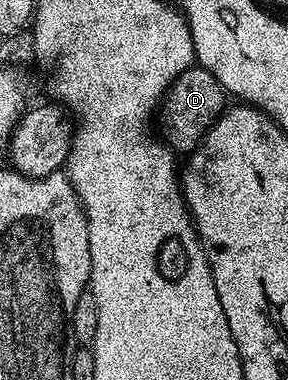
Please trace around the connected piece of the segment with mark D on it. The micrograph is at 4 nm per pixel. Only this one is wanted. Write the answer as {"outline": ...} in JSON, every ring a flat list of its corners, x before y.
{"outline":[[191,65,188,70,177,75,163,96,161,118,163,114,164,135,162,134,162,137,166,145,180,155,181,153,183,156,190,155,198,148,203,137,211,131,212,124,223,115,223,111,228,109,228,106,229,95,217,80,217,76,213,76,213,72,209,72,204,66]]}

